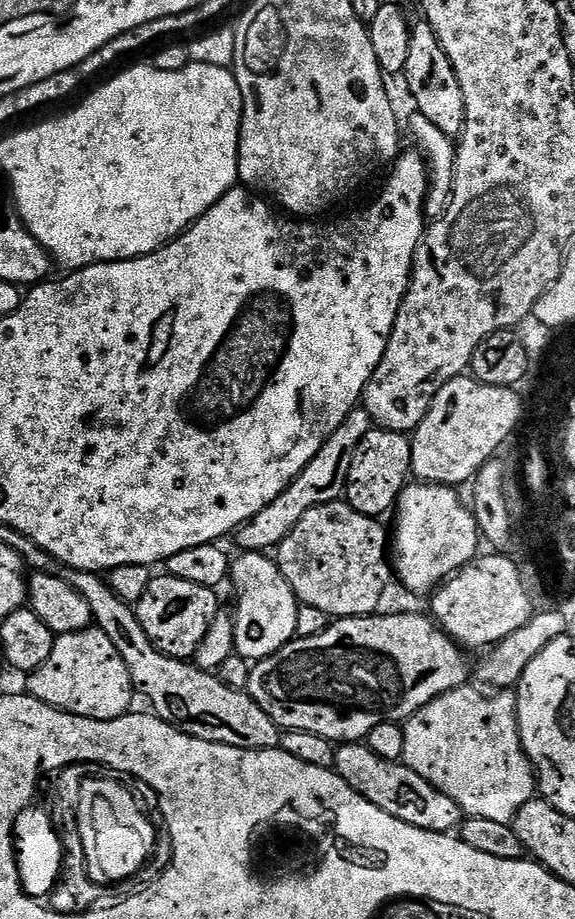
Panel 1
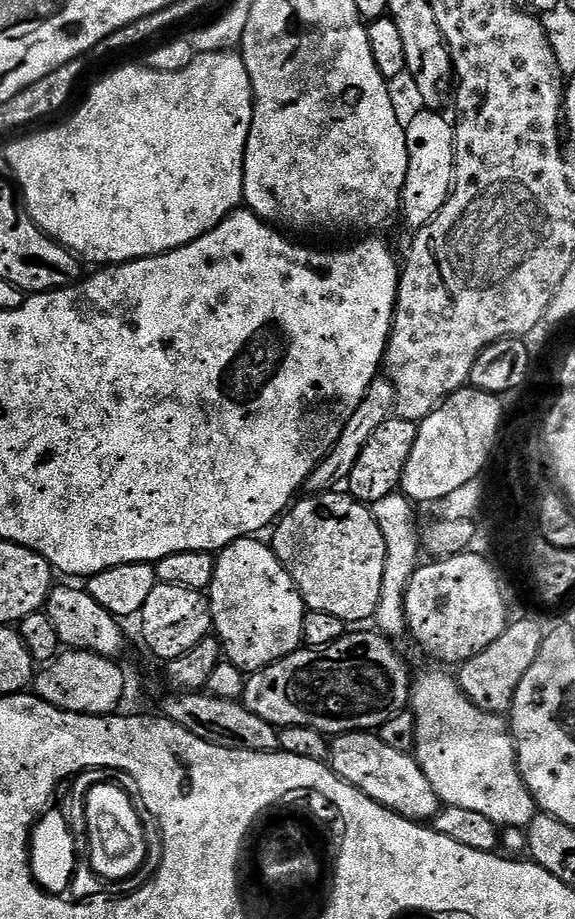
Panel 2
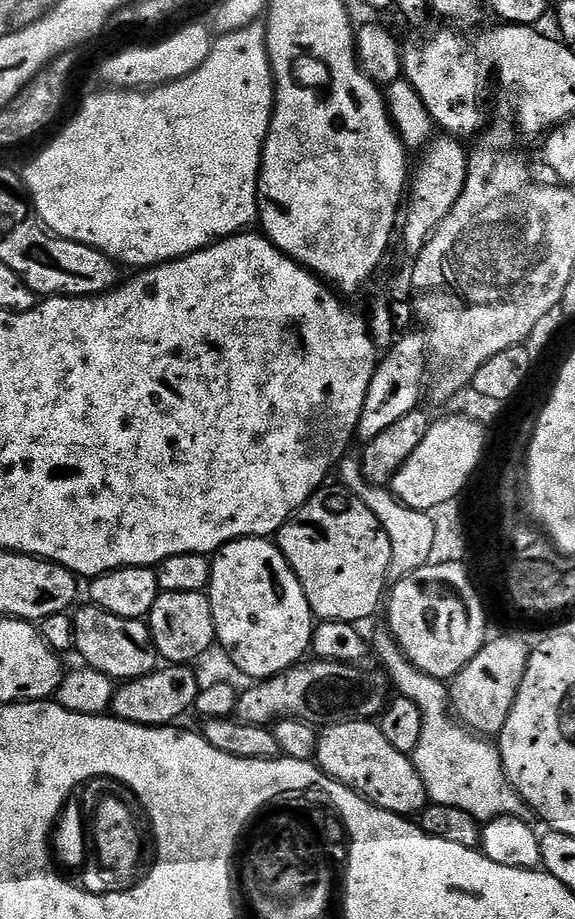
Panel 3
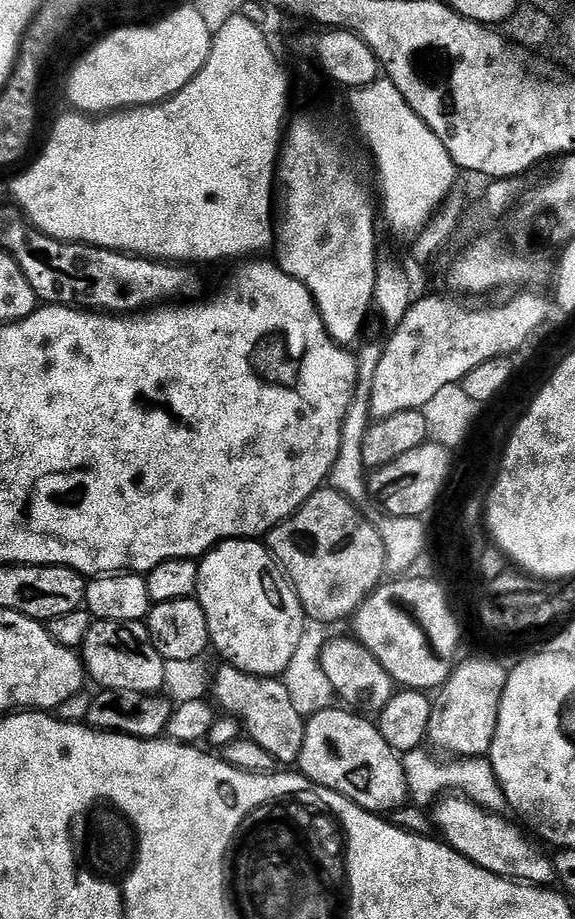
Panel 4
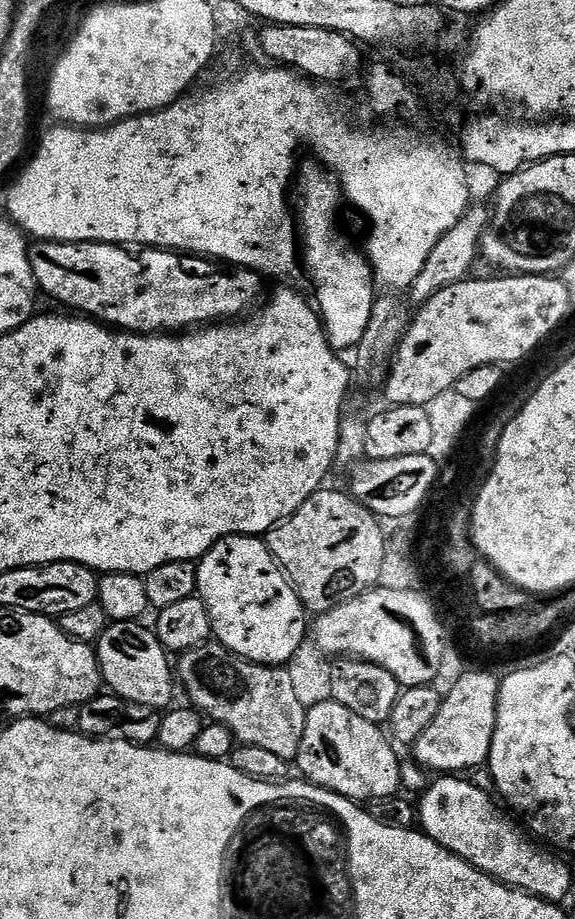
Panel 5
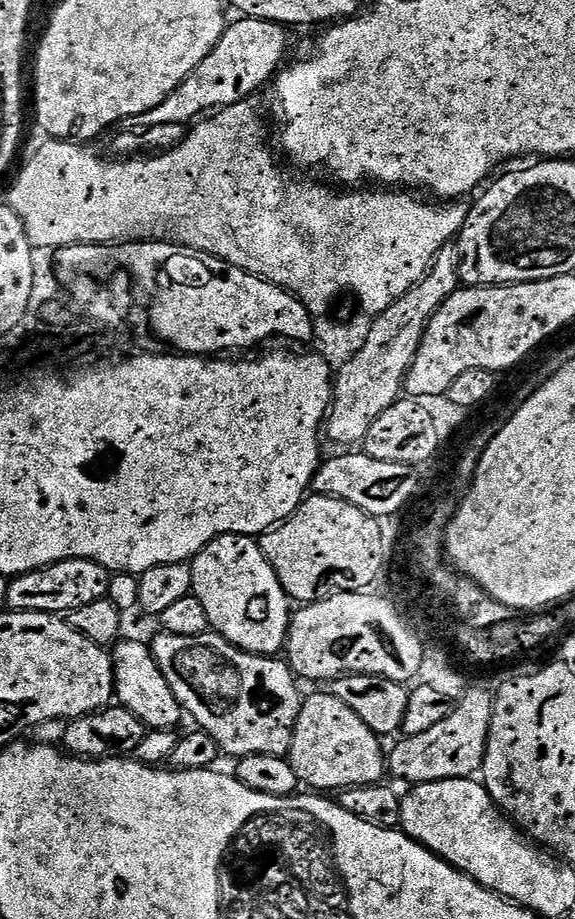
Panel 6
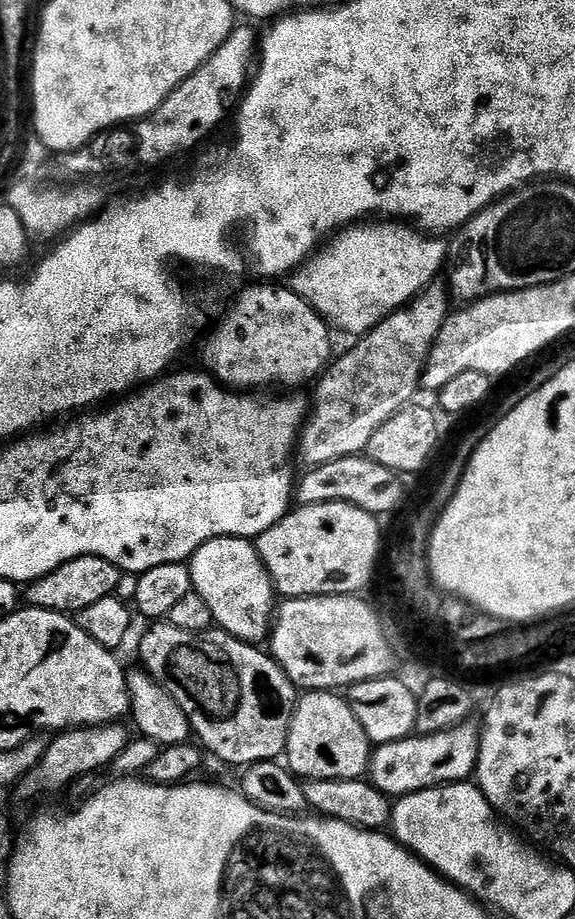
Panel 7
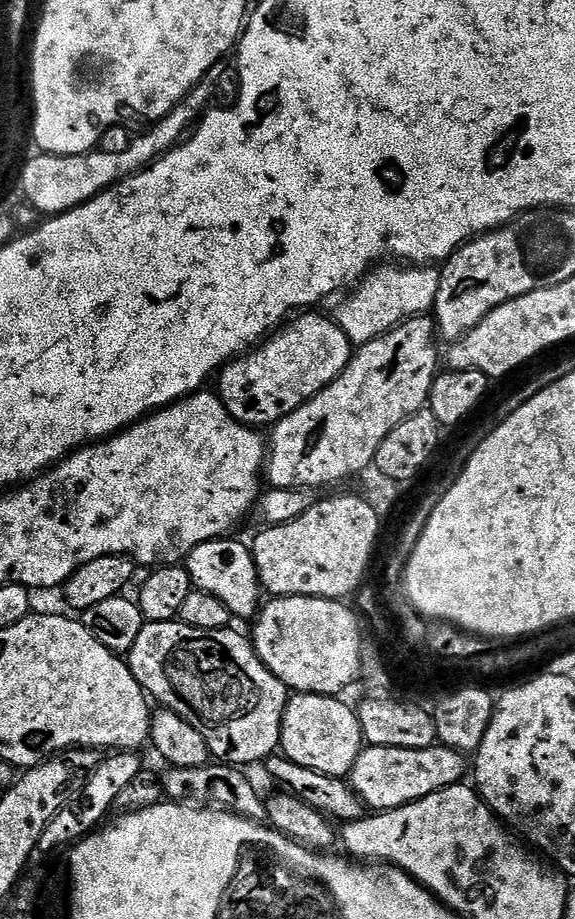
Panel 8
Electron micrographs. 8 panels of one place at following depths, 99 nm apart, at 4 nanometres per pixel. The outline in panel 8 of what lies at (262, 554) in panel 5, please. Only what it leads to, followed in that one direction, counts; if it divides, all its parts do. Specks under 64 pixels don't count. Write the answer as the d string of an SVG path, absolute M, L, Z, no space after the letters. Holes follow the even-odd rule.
M221 538L200 543L188 553L184 566L188 569L192 585L197 591L214 594L233 617L250 620L259 611L260 601L258 600L260 596L262 597L262 586L249 545L232 539Z

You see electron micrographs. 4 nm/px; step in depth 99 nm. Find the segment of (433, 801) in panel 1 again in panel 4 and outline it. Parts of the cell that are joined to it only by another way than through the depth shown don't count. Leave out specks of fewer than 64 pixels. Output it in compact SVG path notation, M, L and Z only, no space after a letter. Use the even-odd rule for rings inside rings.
M333 706L307 717L299 771L329 792L340 792L365 812L387 814L405 807L410 797L403 759L388 745L386 738L382 738L373 721L371 724L363 720L368 719L363 715L339 707Z

